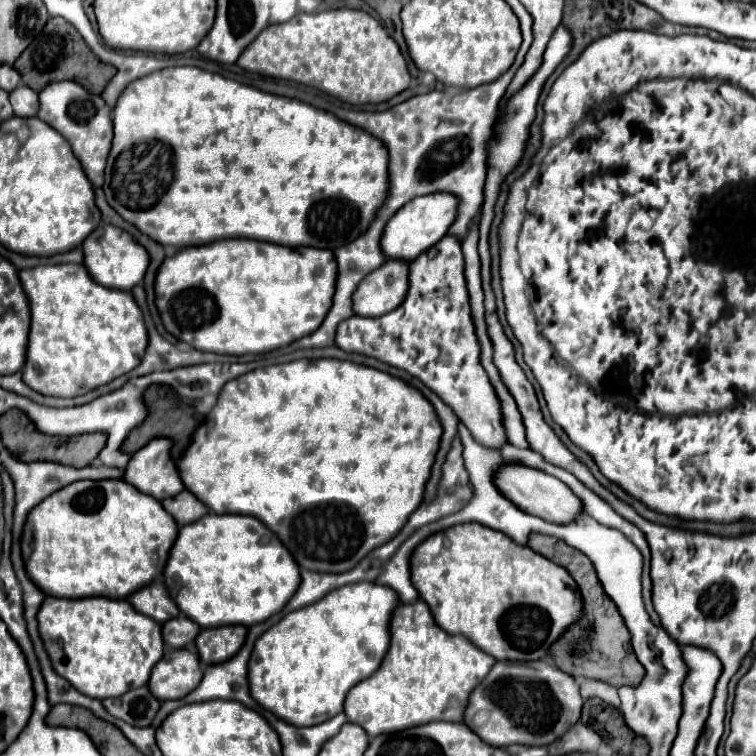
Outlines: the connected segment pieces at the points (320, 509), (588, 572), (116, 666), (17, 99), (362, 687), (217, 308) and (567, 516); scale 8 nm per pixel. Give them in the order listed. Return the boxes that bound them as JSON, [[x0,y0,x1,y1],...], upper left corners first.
[[176,358,442,572],[528,534,644,688],[38,596,164,700],[10,84,38,118],[344,600,496,736],[154,240,336,356],[494,462,582,524]]

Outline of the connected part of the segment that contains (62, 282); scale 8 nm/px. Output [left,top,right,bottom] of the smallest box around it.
[18,264,148,398]

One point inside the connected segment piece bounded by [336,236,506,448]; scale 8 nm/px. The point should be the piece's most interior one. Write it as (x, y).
(437, 297)

